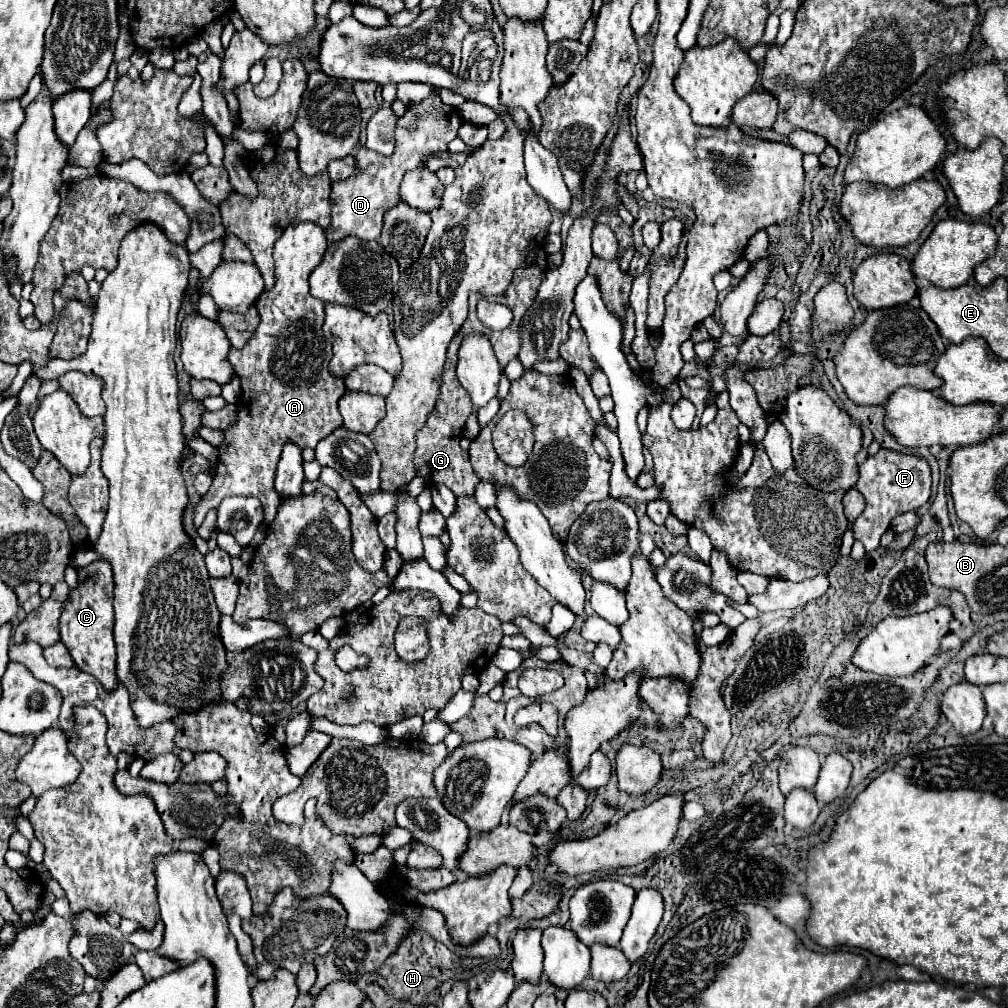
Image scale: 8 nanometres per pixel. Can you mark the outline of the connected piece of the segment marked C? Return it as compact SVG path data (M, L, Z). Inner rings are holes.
M104 560L92 562L86 568L78 570L78 586L70 590L60 616L60 640L70 650L76 666L92 674L106 690L114 690L118 684L116 678L116 646L114 646L114 582L110 564Z

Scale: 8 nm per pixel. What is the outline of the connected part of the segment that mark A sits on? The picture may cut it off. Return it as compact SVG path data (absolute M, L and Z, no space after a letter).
M300 222L282 232L282 236L274 244L274 262L276 262L276 284L270 292L264 292L256 302L260 312L260 326L256 328L252 340L240 350L230 348L228 360L234 366L236 374L242 380L242 396L236 404L238 420L232 428L228 428L224 444L218 446L218 468L214 474L212 488L202 502L194 508L196 526L202 524L206 512L210 508L218 508L226 496L256 496L264 508L264 524L270 524L278 512L280 496L274 490L276 466L280 462L280 454L286 442L296 444L298 448L316 448L316 444L334 432L334 428L342 426L342 416L338 412L338 400L344 396L346 386L342 378L334 378L328 372L328 362L332 358L332 346L326 344L322 334L324 324L324 302L316 300L310 294L308 276L324 258L322 254L328 250L328 238L324 236L324 228L312 222Z

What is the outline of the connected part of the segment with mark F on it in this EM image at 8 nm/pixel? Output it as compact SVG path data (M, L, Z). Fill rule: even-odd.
M880 448L874 456L866 458L860 464L860 478L856 482L856 488L866 498L866 508L854 522L852 530L856 540L864 544L866 552L872 552L880 546L880 536L890 528L892 520L898 514L916 512L920 506L924 506L930 500L932 494L930 464L922 456Z

